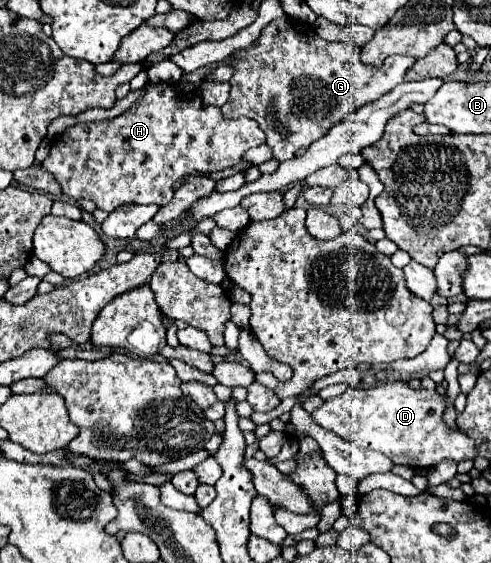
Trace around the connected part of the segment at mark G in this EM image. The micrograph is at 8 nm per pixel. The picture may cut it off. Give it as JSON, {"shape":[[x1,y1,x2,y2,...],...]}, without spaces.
{"shape":[[288,16,268,24,256,44,236,54,240,60,234,64,234,76,230,78,230,98,220,110,226,118,246,116,256,120,278,162,290,160,300,148,308,148,336,126,340,118,402,84,404,74,416,62,410,56,388,56,382,66,362,64,356,44,328,42,310,24]]}

